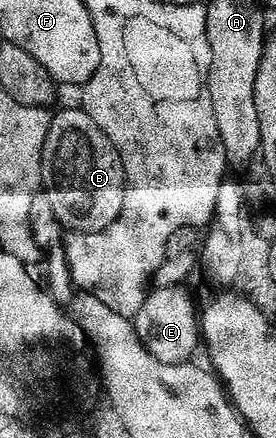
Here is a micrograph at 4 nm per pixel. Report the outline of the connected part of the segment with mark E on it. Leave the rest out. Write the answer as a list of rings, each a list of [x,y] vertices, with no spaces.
[[[185,286],[155,288],[145,300],[140,313],[134,319],[136,332],[145,347],[164,364],[178,365],[191,362],[196,348],[202,345],[200,313]]]

